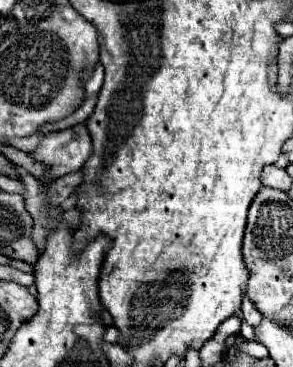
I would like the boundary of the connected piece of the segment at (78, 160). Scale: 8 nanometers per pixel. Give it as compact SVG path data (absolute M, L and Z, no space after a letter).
M78 123L70 129L52 133L38 145L34 155L46 163L52 163L56 177L78 171L92 155L90 131L84 123Z

